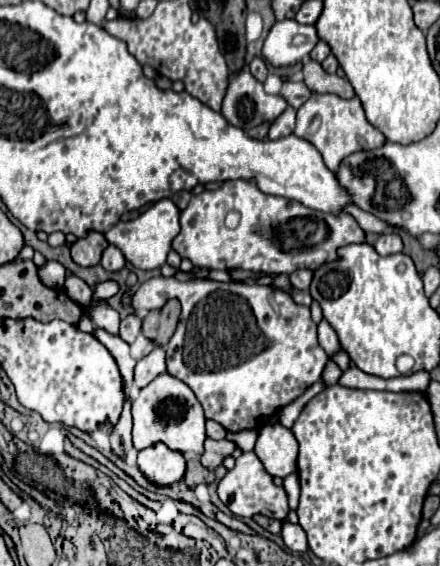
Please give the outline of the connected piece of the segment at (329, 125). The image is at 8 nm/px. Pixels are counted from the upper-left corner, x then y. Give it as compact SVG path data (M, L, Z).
M312 94L306 104L300 106L296 116L296 130L294 134L302 140L308 140L320 154L328 170L336 170L340 160L344 160L348 154L364 150L364 148L378 148L386 142L384 134L372 126L362 110L362 104L358 98L344 100L336 94Z

